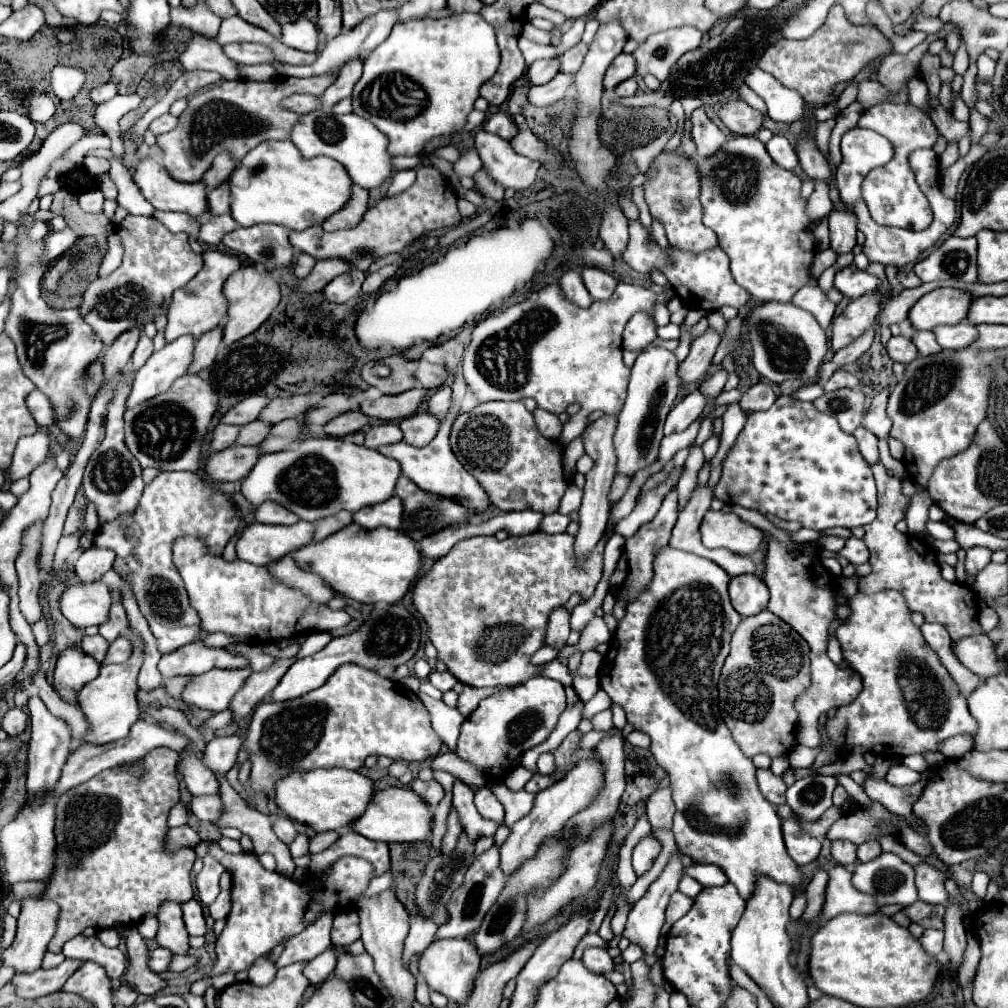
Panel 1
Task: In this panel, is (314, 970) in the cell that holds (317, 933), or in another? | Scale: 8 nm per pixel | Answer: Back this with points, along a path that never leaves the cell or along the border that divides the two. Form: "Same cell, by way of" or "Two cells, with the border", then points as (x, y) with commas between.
Two cells, with the border (303, 963), (313, 960), (314, 958), (316, 958), (316, 956), (322, 954), (324, 950), (327, 950), (333, 944)

